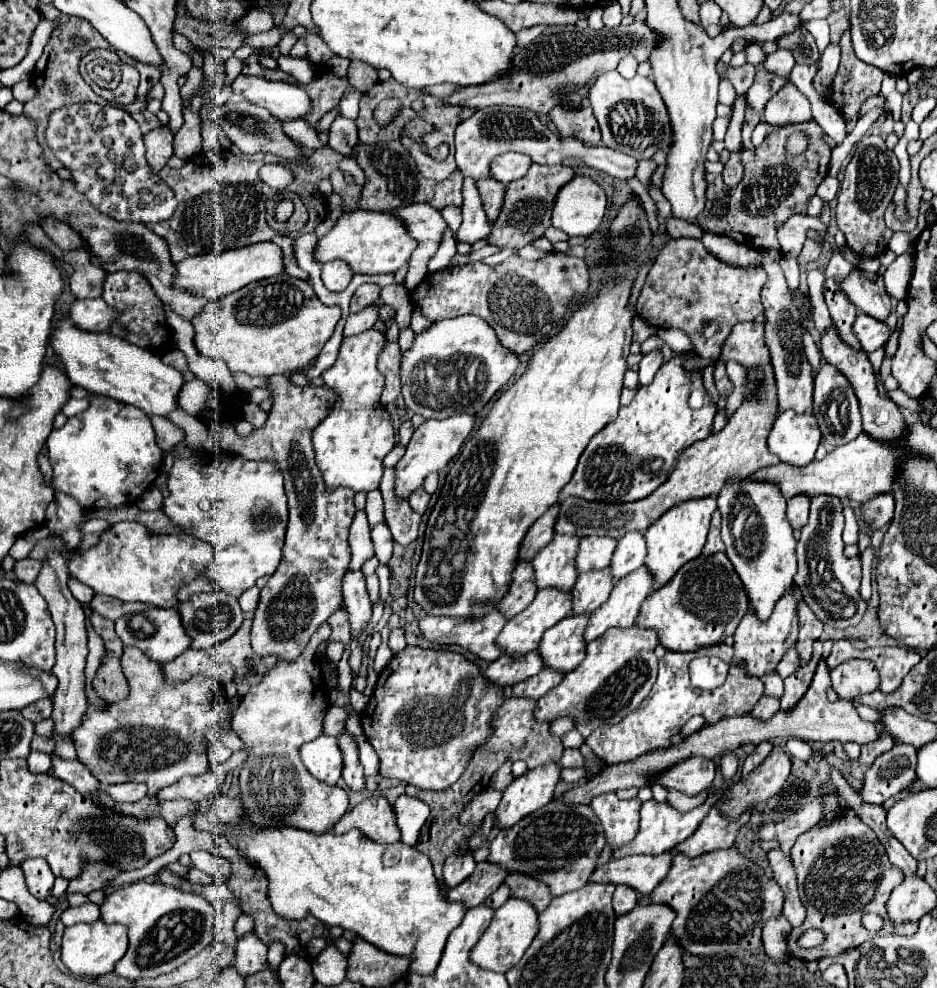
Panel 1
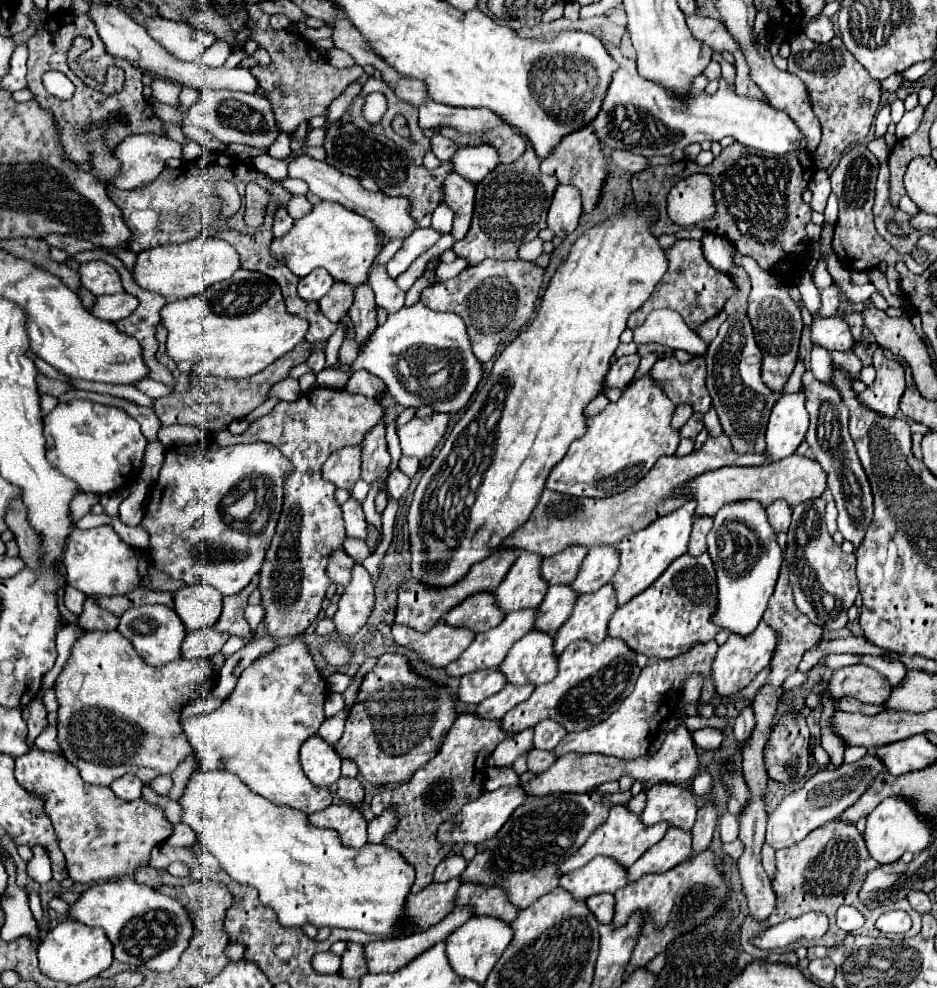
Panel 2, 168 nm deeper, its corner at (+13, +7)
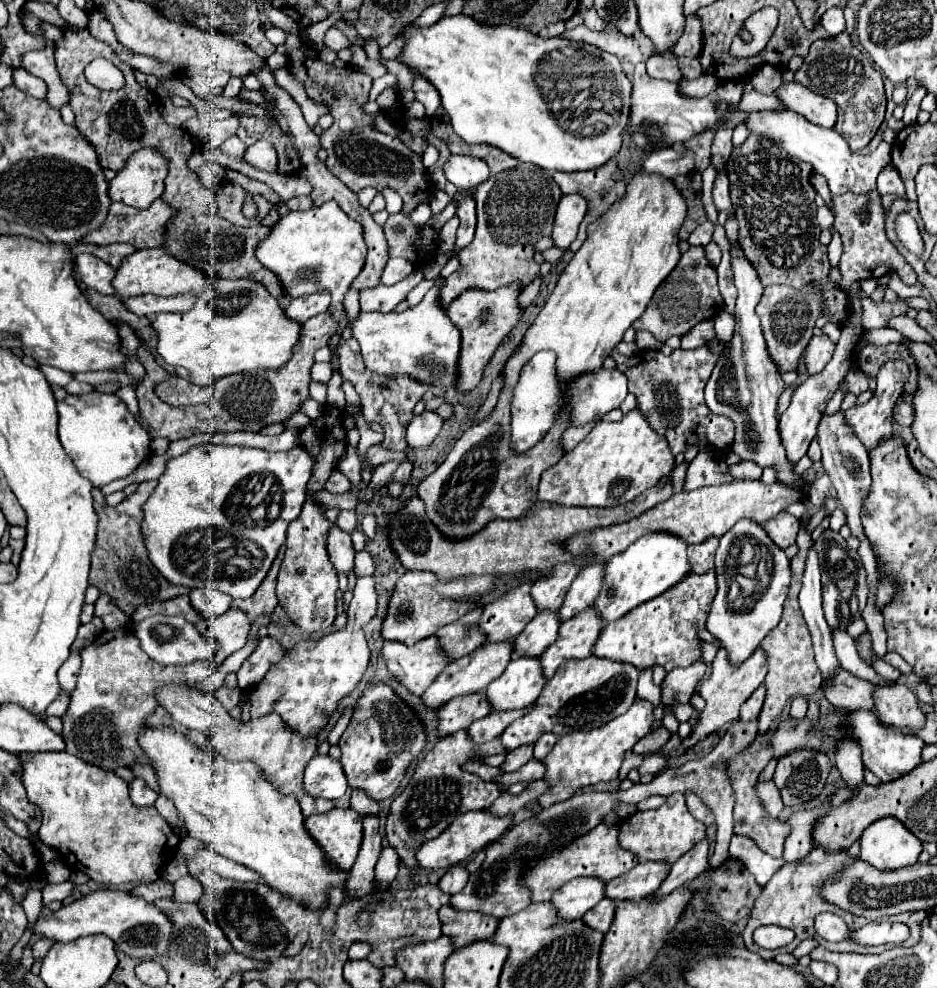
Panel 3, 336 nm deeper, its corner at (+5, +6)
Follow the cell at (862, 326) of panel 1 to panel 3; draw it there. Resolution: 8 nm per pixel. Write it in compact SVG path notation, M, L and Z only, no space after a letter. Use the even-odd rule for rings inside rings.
M827 334L813 336L805 350L805 362L807 362L809 374L821 372L833 358L833 350L835 350L835 344L831 342L831 338Z

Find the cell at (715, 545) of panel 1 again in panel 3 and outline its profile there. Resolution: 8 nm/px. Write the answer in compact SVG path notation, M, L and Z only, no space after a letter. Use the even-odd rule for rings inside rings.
M707 538L701 544L689 546L689 564L693 572L709 572L713 570L715 562L715 550L717 550L717 538Z

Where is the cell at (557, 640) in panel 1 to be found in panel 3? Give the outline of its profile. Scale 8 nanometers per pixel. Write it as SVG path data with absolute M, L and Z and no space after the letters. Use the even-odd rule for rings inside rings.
M517 656L509 662L505 672L485 690L493 710L525 708L537 700L545 688L547 678L539 656Z

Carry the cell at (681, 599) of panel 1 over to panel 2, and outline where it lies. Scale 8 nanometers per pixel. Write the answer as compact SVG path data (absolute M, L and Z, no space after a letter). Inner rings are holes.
M707 553L699 557L681 555L681 559L675 559L649 591L643 591L637 599L631 599L613 613L609 637L623 639L635 653L643 653L645 657L673 659L697 643L715 639L721 631L721 627L709 621L715 607L717 583L711 557Z

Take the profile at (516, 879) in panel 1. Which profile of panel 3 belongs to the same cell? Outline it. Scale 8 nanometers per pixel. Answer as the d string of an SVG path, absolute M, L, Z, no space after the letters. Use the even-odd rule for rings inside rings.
M445 904L439 910L439 918L443 924L443 934L453 936L455 948L461 948L475 940L493 938L497 924L499 924L499 918L495 918L495 916L481 914L481 912L455 910L449 904Z

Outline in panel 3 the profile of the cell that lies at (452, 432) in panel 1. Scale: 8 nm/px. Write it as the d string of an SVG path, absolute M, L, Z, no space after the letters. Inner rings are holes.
M423 412L421 416L415 416L407 426L407 446L417 448L429 448L437 434L441 432L445 420L435 412Z

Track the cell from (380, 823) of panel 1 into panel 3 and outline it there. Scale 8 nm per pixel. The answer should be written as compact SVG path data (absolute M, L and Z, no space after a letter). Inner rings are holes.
M333 808L325 814L309 816L305 826L335 866L345 870L353 866L363 836L361 816L353 808Z

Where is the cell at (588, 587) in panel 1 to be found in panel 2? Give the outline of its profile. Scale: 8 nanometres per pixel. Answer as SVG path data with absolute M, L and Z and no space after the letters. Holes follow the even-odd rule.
M571 585L549 587L543 603L539 605L539 609L535 613L533 629L553 635L569 619L575 601L577 601L577 595L571 589Z

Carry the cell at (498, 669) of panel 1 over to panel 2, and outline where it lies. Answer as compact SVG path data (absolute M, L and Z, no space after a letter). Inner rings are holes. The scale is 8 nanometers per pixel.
M475 671L461 677L457 699L465 705L477 705L483 699L499 693L507 685L505 677L499 671Z

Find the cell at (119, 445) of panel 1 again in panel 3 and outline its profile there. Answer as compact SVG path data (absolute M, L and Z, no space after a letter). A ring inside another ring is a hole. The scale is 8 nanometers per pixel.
M89 392L81 396L67 396L63 402L57 402L57 412L59 412L59 440L73 460L77 472L91 480L95 488L101 488L113 480L127 478L141 462L145 462L151 456L151 438L147 430L131 416L127 406L113 394L103 394L103 392Z

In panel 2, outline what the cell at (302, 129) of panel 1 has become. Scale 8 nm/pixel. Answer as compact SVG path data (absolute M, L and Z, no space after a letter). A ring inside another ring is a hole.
M281 133L281 135L275 139L273 147L269 149L269 155L275 157L275 159L287 159L287 157L291 155L291 141L289 141L289 137L287 137L285 133Z

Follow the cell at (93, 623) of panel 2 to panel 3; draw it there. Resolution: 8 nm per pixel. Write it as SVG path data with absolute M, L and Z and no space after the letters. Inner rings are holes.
M157 480L141 482L137 492L129 498L125 498L117 506L107 506L101 490L93 490L93 508L99 516L97 524L97 542L91 552L91 574L93 580L103 580L101 590L111 598L111 602L121 608L127 616L133 614L133 608L147 602L157 600L169 600L181 594L189 594L189 588L185 586L173 586L169 584L157 568L153 568L151 560L147 558L147 550L141 542L141 522L143 522L143 504L147 502L147 496L155 490Z

